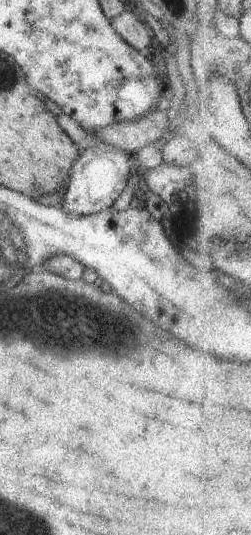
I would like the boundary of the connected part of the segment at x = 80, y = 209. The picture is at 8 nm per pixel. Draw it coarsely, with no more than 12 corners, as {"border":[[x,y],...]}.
{"border":[[101,143],[72,164],[62,210],[108,209],[130,177],[126,151]]}

